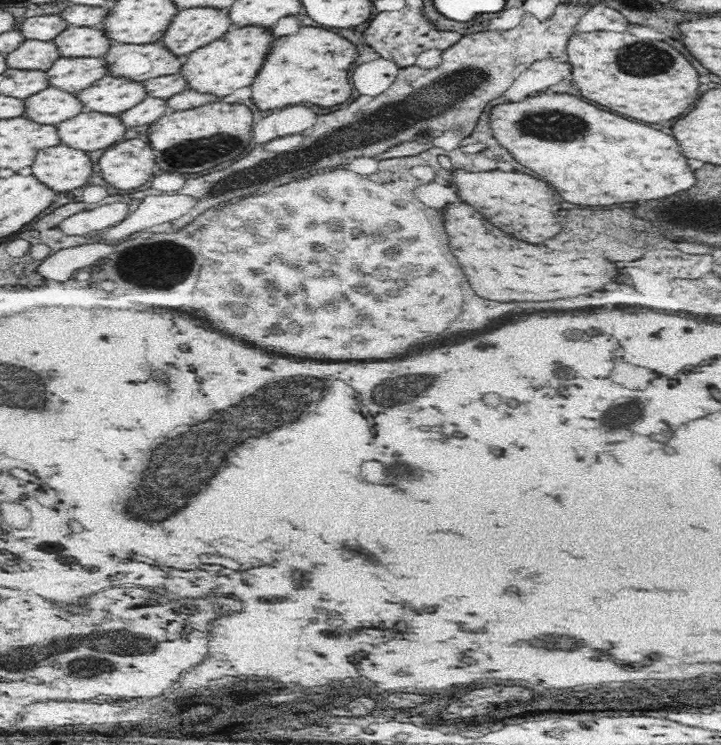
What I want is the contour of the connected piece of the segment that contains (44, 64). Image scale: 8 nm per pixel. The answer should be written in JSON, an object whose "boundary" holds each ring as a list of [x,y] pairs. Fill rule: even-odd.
{"boundary":[[[25,40],[5,56],[7,68],[48,70],[60,58],[53,40]]]}

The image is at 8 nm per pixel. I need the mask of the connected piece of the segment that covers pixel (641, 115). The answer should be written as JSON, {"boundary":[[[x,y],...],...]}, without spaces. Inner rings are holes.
{"boundary":[[[592,31],[570,37],[567,44],[568,60],[572,64],[574,84],[584,98],[606,106],[626,118],[646,124],[656,124],[658,118],[678,118],[698,98],[698,74],[692,64],[664,42],[664,72],[654,74],[650,66],[650,42],[640,40],[632,33],[618,31]]]}

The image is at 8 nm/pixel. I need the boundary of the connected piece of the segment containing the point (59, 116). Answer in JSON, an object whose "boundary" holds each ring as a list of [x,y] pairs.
{"boundary":[[[48,87],[25,98],[26,110],[23,115],[32,122],[49,123],[55,126],[85,111],[84,104],[74,92]]]}

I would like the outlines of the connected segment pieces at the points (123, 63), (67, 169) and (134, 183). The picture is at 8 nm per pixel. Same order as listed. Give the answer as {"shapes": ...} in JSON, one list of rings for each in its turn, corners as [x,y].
{"shapes":[[[[161,40],[146,44],[112,42],[104,57],[105,61],[108,62],[110,75],[117,75],[118,77],[132,79],[134,82],[140,83],[151,80],[152,78],[178,73],[183,60],[185,60],[185,56],[182,58],[170,52],[169,48],[166,48],[166,45]]],[[[57,145],[41,150],[31,164],[32,174],[54,192],[70,193],[88,183],[92,161],[84,150]]],[[[137,138],[109,146],[98,160],[98,166],[100,166],[102,178],[104,178],[106,184],[110,184],[112,188],[118,188],[118,190],[138,188],[138,186],[142,186],[142,184],[146,184],[150,180],[154,168],[158,170],[152,147]]]]}

